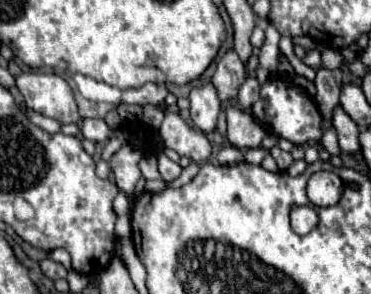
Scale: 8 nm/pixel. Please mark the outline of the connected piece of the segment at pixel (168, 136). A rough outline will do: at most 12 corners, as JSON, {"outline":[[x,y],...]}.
{"outline":[[168,113],[158,129],[164,147],[204,163],[210,143],[178,113]]}

